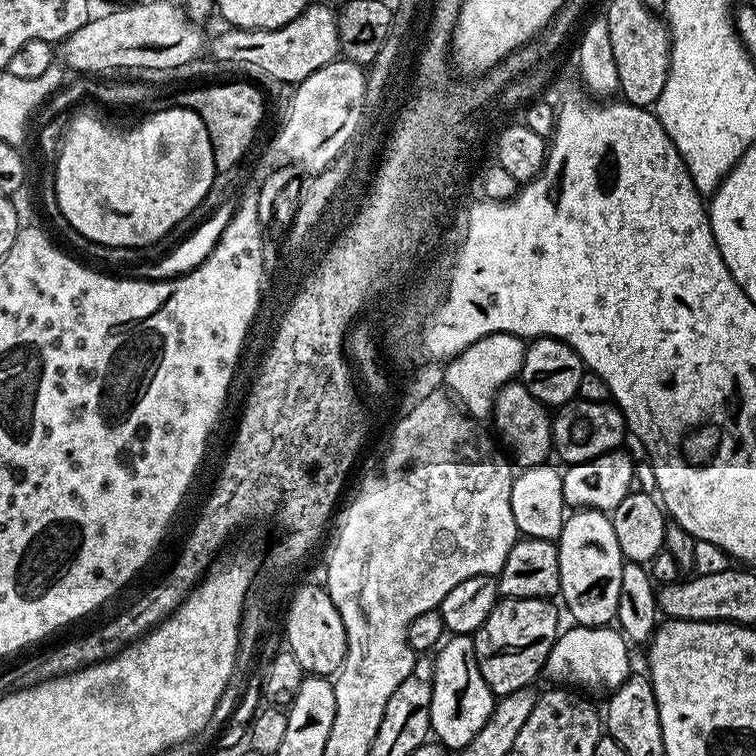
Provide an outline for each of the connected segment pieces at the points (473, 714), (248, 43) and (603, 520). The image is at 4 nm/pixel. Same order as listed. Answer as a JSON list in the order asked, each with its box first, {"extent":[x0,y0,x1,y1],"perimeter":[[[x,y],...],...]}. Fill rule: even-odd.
[{"extent":[431,636,496,752],"perimeter":[[[472,636],[449,637],[435,653],[434,688],[431,690],[431,731],[437,741],[454,752],[464,748],[493,712],[496,698],[482,678],[477,664],[475,639]]]},{"extent":[210,2,341,86],"perimeter":[[[316,2],[309,3],[308,7],[298,14],[298,18],[286,22],[280,28],[233,28],[228,26],[225,29],[225,32],[218,33],[213,40],[211,37],[210,52],[212,48],[214,59],[233,60],[236,64],[249,64],[250,67],[257,68],[258,71],[265,72],[266,75],[273,76],[276,80],[285,80],[289,86],[295,86],[301,80],[310,78],[314,70],[326,66],[331,60],[341,55],[336,12]]]},{"extent":[557,508,626,628],"perimeter":[[[593,508],[575,509],[564,519],[557,548],[560,598],[564,600],[565,611],[574,618],[573,623],[583,628],[611,625],[617,614],[622,570],[626,563],[611,517]]]}]

